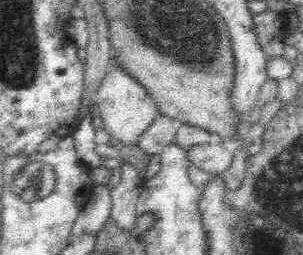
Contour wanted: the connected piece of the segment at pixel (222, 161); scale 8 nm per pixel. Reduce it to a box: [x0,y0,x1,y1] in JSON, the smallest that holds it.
[187,143,233,175]

